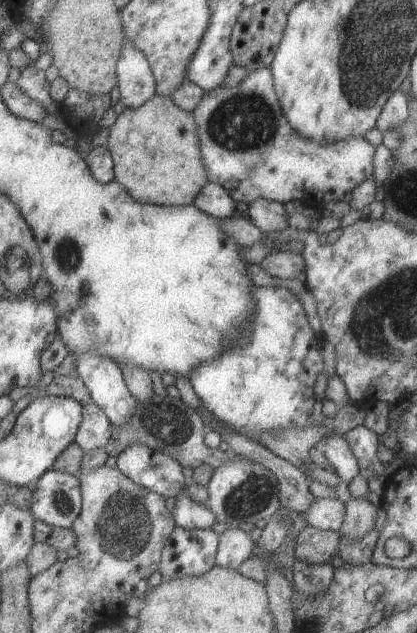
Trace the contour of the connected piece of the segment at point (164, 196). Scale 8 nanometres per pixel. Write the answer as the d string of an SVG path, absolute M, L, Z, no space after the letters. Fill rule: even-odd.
M155 93L138 109L125 108L108 129L110 133L105 147L108 147L112 157L114 181L118 181L134 201L152 205L187 206L194 203L198 191L208 183L198 151L198 133L192 113L176 107L171 98Z

